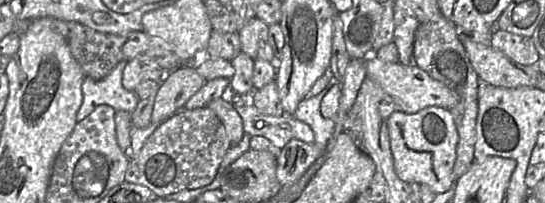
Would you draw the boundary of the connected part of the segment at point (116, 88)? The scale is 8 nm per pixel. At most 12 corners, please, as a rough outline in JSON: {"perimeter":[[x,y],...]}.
{"perimeter":[[127,60],[103,79],[88,76],[77,121],[97,106],[131,113],[140,98],[122,85]]}

